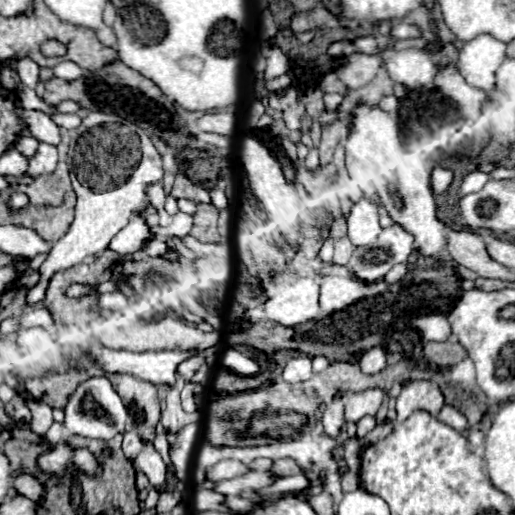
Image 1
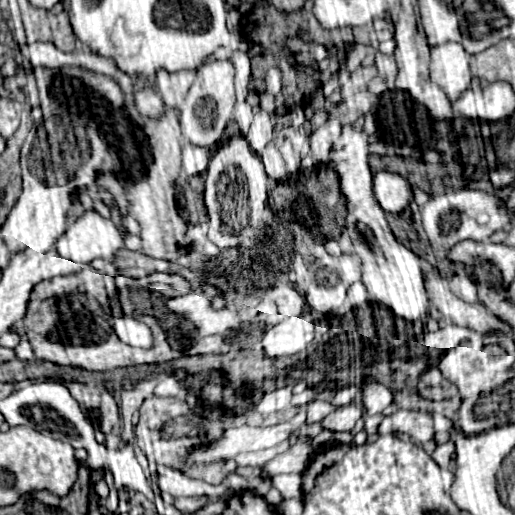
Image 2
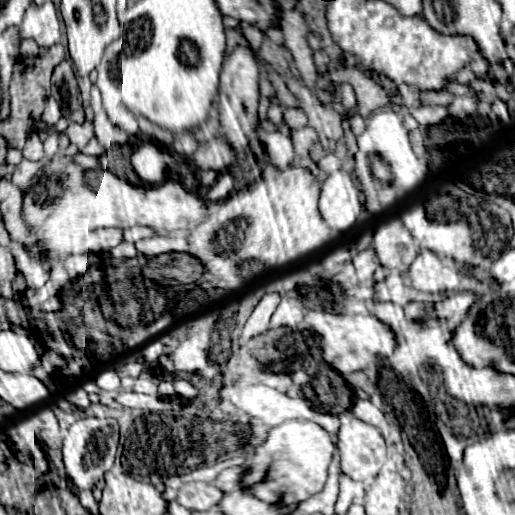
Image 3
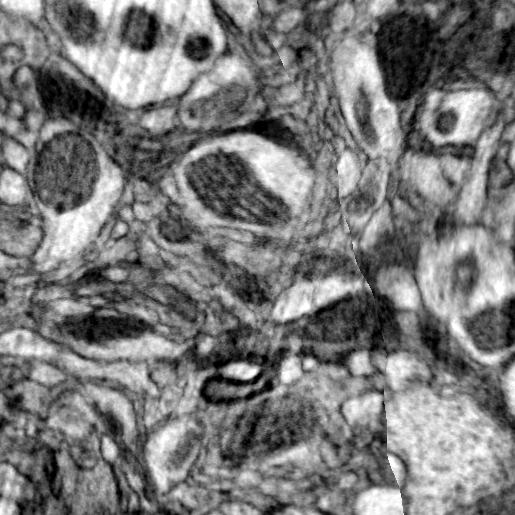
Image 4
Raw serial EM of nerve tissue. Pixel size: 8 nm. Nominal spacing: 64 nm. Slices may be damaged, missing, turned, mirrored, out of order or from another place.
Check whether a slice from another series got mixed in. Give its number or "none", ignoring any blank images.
none

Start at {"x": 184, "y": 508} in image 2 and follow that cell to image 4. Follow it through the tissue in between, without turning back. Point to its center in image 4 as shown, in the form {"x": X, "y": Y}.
{"x": 246, "y": 479}

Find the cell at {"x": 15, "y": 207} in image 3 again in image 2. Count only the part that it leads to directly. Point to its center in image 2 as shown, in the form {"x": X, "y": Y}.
{"x": 6, "y": 113}

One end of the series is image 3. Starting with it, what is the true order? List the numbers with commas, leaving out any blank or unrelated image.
3, 4, 1, 2

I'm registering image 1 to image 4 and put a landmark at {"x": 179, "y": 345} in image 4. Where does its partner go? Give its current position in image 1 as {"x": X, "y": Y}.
{"x": 210, "y": 336}

